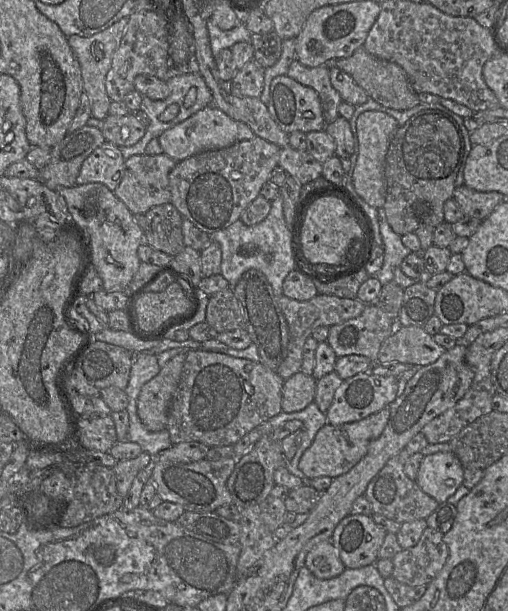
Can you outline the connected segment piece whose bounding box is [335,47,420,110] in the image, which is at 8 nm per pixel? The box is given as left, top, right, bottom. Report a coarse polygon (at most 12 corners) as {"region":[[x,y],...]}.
{"region":[[360,47],[337,59],[369,98],[395,110],[419,105],[401,66]]}

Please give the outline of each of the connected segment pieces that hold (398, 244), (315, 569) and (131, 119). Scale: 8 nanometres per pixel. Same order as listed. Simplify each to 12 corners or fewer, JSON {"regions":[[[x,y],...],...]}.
{"regions":[[[382,209],[378,226],[384,261],[374,277],[382,284],[411,251],[392,230]],[[320,542],[305,566],[320,579],[346,569],[331,542]],[[131,113],[108,114],[101,129],[117,147],[136,144],[146,126]]]}

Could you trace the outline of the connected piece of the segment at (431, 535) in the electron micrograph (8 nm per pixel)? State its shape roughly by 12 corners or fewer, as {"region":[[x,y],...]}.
{"region":[[427,525],[415,546],[393,556],[392,577],[427,587],[448,556]]}

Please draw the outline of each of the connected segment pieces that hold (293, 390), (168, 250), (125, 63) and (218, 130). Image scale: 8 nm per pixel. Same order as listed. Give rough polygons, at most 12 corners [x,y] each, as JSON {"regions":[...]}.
{"regions":[[[298,372],[283,382],[282,411],[314,402],[317,379]],[[171,203],[144,215],[144,243],[172,257],[184,249]],[[153,9],[136,12],[105,77],[111,101],[148,74],[167,80],[169,30]],[[210,104],[165,130],[162,153],[179,162],[252,139],[245,123]]]}

